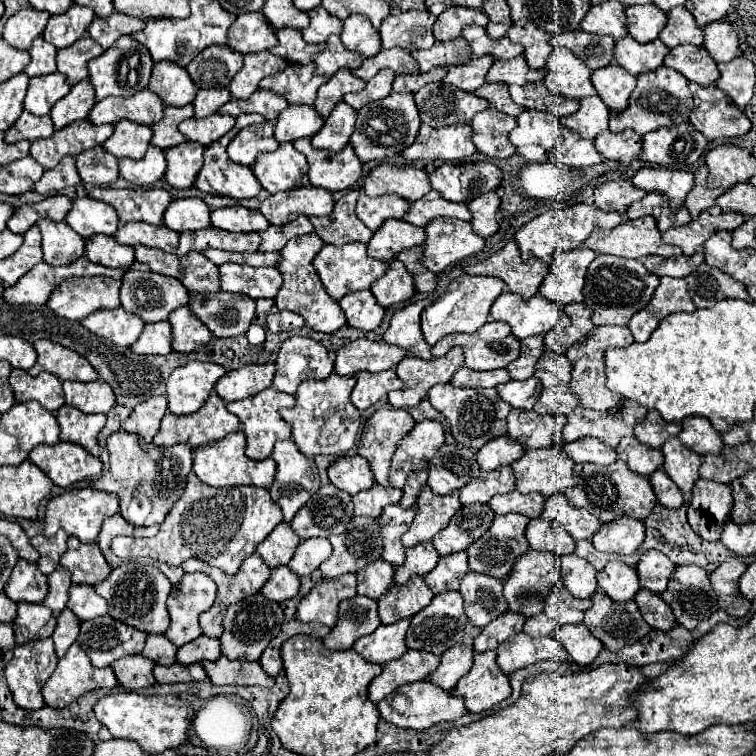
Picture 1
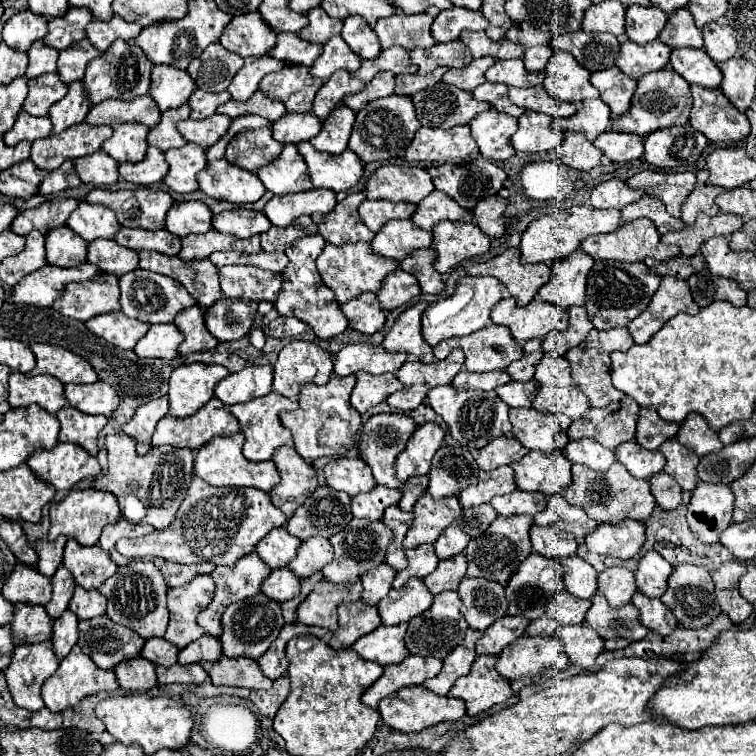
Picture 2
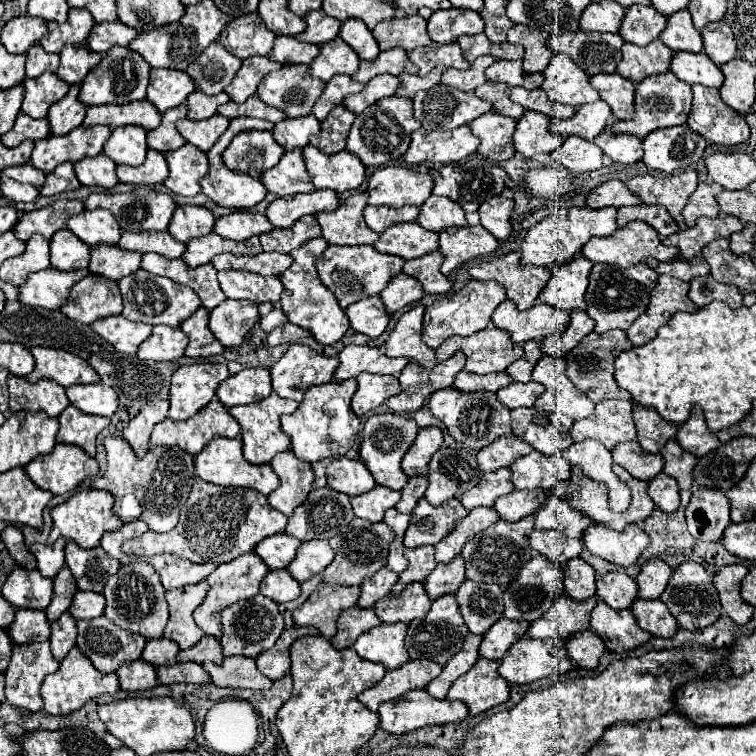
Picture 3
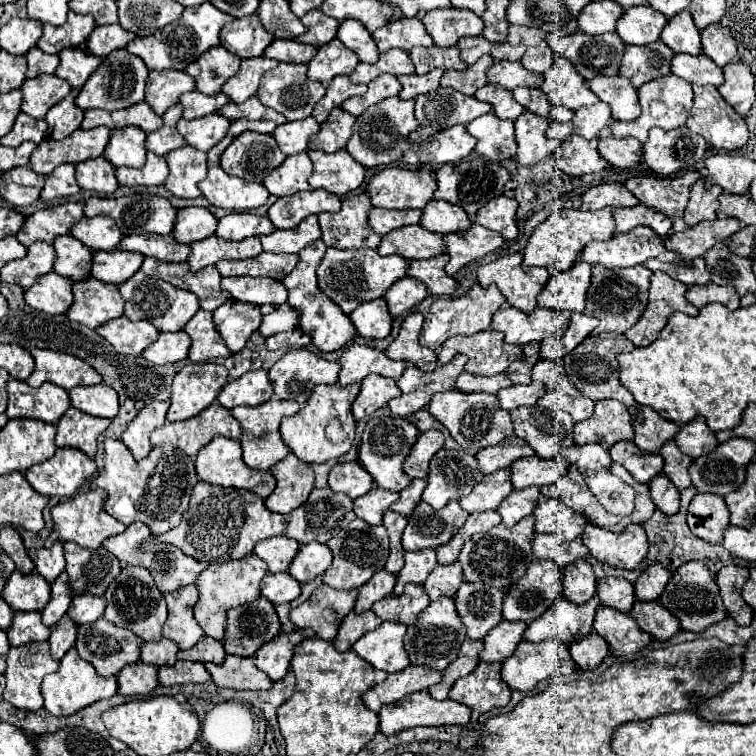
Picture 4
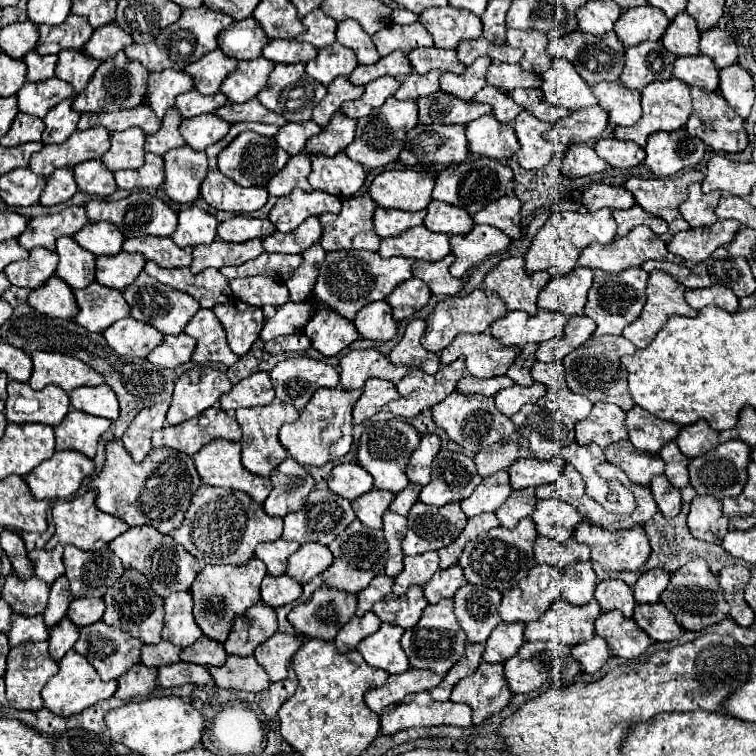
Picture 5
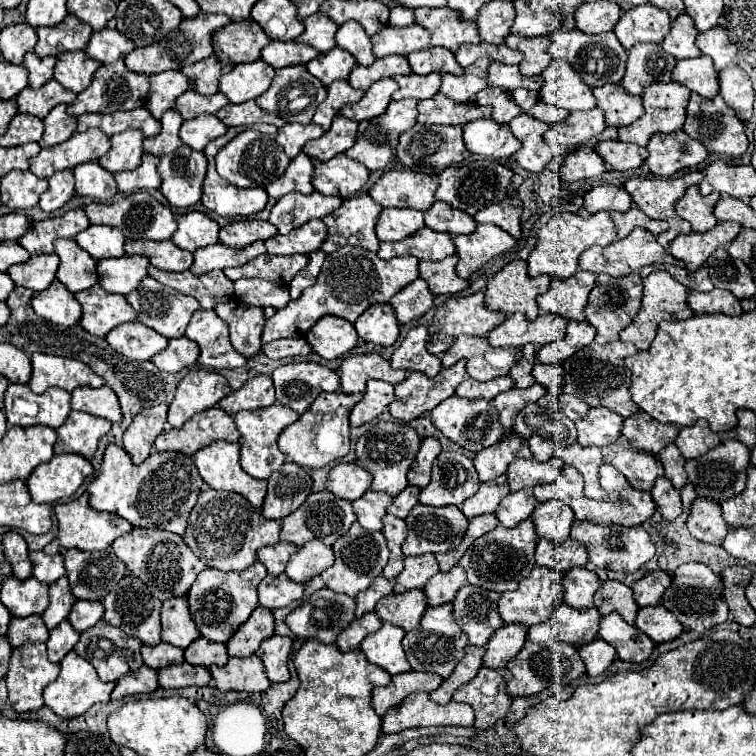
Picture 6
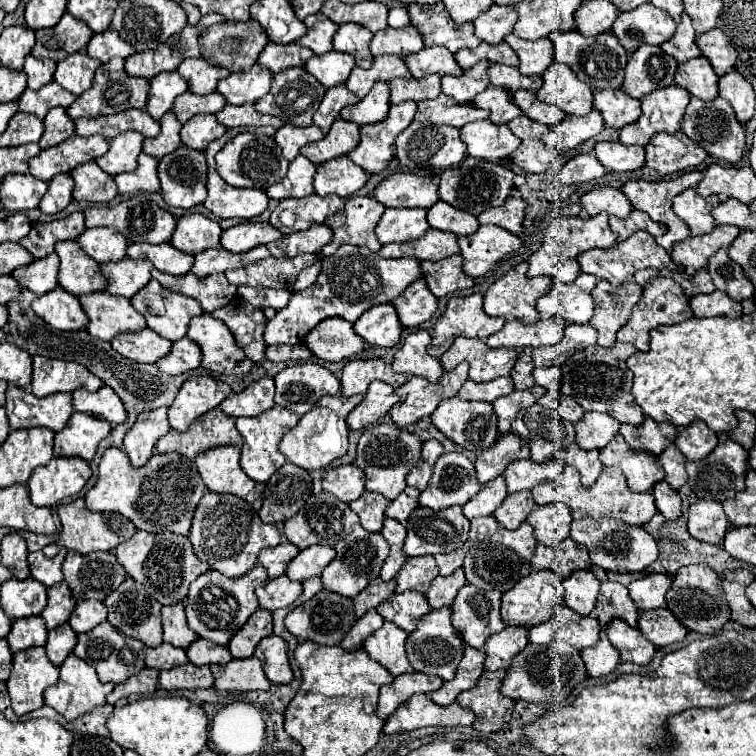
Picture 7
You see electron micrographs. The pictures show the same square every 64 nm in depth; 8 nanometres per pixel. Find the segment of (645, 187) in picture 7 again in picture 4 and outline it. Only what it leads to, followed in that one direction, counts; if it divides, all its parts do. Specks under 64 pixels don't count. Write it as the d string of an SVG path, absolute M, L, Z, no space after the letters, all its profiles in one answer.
M698 170L684 172L682 176L670 178L628 178L626 188L640 200L640 204L658 208L672 218L672 232L684 232L688 226L682 218L682 212L690 198L690 186L700 178Z

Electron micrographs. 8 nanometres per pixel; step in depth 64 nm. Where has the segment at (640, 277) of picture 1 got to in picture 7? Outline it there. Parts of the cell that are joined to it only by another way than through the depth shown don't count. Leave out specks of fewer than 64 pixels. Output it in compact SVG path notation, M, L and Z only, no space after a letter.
M600 280L592 290L594 316L590 326L598 332L598 346L612 346L616 342L616 332L630 320L632 308L642 296L642 286L636 282L624 282L620 286Z

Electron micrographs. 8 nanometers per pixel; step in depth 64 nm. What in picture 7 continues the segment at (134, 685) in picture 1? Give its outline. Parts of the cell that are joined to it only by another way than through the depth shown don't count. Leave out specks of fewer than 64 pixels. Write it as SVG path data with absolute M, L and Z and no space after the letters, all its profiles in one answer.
M142 668L136 676L130 676L126 682L120 682L114 686L114 692L106 698L108 704L114 704L116 700L130 696L130 694L152 694L158 688L158 670L156 668Z

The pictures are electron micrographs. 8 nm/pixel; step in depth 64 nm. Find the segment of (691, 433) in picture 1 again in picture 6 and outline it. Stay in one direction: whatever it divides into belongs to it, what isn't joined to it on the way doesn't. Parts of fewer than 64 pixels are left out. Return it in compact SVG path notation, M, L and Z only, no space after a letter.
M698 420L692 426L686 426L680 430L676 442L674 442L684 458L698 458L706 454L710 448L720 444L720 438L716 432L708 428L706 420Z

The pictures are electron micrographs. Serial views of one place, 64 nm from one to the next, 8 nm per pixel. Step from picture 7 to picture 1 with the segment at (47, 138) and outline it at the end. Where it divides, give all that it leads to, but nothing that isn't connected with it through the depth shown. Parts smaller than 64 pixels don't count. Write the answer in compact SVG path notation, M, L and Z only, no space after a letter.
M88 78L80 80L78 84L72 86L70 94L60 98L52 106L50 116L54 120L54 130L60 130L74 120L88 118L88 112L92 110L94 104L96 104L96 98L94 98L94 88L92 88L90 80Z

